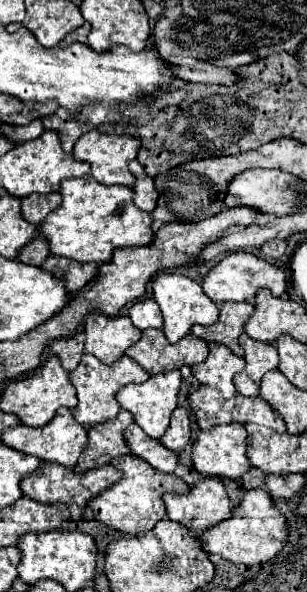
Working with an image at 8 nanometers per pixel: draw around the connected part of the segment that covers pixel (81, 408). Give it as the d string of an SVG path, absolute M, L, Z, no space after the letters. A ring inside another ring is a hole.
M84 355L80 365L70 373L70 381L72 385L76 387L76 393L78 393L78 407L72 409L72 415L74 419L84 425L84 427L90 427L90 425L96 425L96 423L104 423L104 421L110 421L118 415L120 411L120 405L116 401L116 393L120 391L120 387L128 385L128 383L144 383L148 381L148 373L146 369L142 369L140 365L136 365L134 359L130 357L122 357L120 361L112 363L112 365L104 365L98 357L94 355Z

